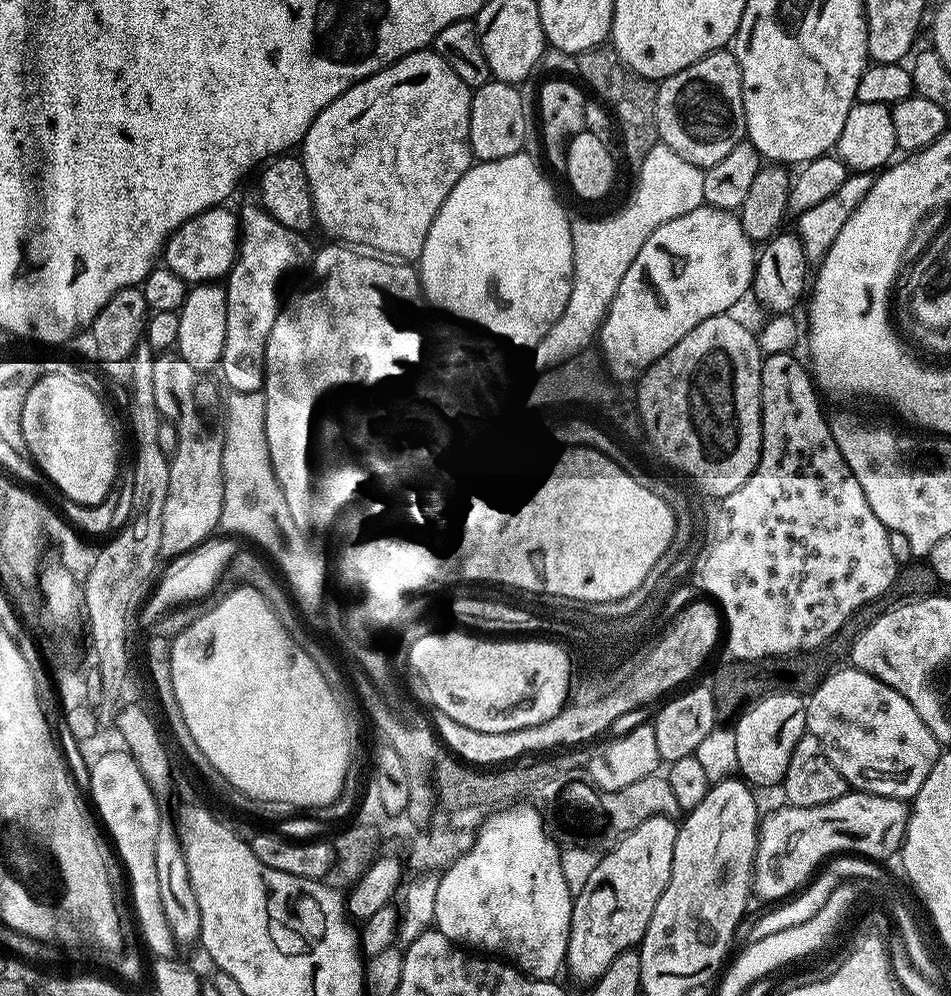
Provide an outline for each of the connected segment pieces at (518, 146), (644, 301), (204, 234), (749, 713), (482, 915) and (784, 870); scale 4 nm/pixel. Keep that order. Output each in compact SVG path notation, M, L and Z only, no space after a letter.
M495 78L490 79L487 84L473 91L468 141L472 147L473 157L477 161L497 160L525 151L524 139L528 136L528 112L524 109L524 96L520 91L521 89L517 85L507 84Z
M701 206L658 226L658 230L646 238L642 250L638 250L638 258L630 262L630 270L622 277L622 286L618 286L618 294L614 294L614 302L600 327L598 348L600 344L599 351L611 379L639 381L644 371L658 362L666 350L678 346L698 322L731 313L732 307L744 295L749 295L757 255L754 242L742 228L736 212Z
M224 206L208 208L177 228L164 243L163 267L169 268L171 272L178 274L178 278L192 286L223 281L236 263L240 247L240 222L237 213L227 212L226 209Z
M777 690L765 695L763 700L740 713L734 731L738 742L739 775L757 789L772 788L775 784L777 787L784 779L786 766L790 766L790 754L794 754L794 746L798 746L800 739L808 732L808 705L805 697L791 690Z
M512 802L493 812L477 830L472 845L439 877L435 931L457 946L499 958L534 980L556 980L564 964L574 899L562 878L561 849L548 837L541 809Z
M849 790L842 798L838 798L834 802L826 802L822 806L783 807L776 808L773 812L765 811L758 824L756 863L750 884L755 895L757 892L764 900L780 902L799 893L813 879L817 869L831 857L847 854L863 857L865 860L884 862L887 856L895 857L904 846L910 808L902 800Z

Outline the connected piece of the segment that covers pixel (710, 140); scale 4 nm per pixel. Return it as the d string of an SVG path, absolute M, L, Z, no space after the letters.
M730 50L711 52L698 62L686 66L686 70L678 70L678 74L668 76L659 81L657 87L656 122L659 143L670 146L678 158L686 158L694 166L706 170L714 166L714 162L722 162L734 146L745 139L746 114L742 106L742 70Z

